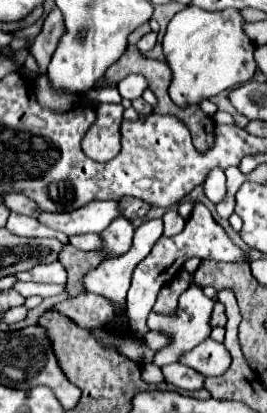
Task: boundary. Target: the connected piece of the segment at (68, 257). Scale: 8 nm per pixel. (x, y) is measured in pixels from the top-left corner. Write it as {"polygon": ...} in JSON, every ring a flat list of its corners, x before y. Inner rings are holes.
{"polygon":[[63,245,61,253,59,253,59,261,63,263,63,267,69,273,69,281,65,291,69,293,69,297,77,297,81,293,85,293,83,287,83,275,91,269,95,269,97,265,101,265,105,261,105,253,97,253,97,251,81,251,73,245]]}

